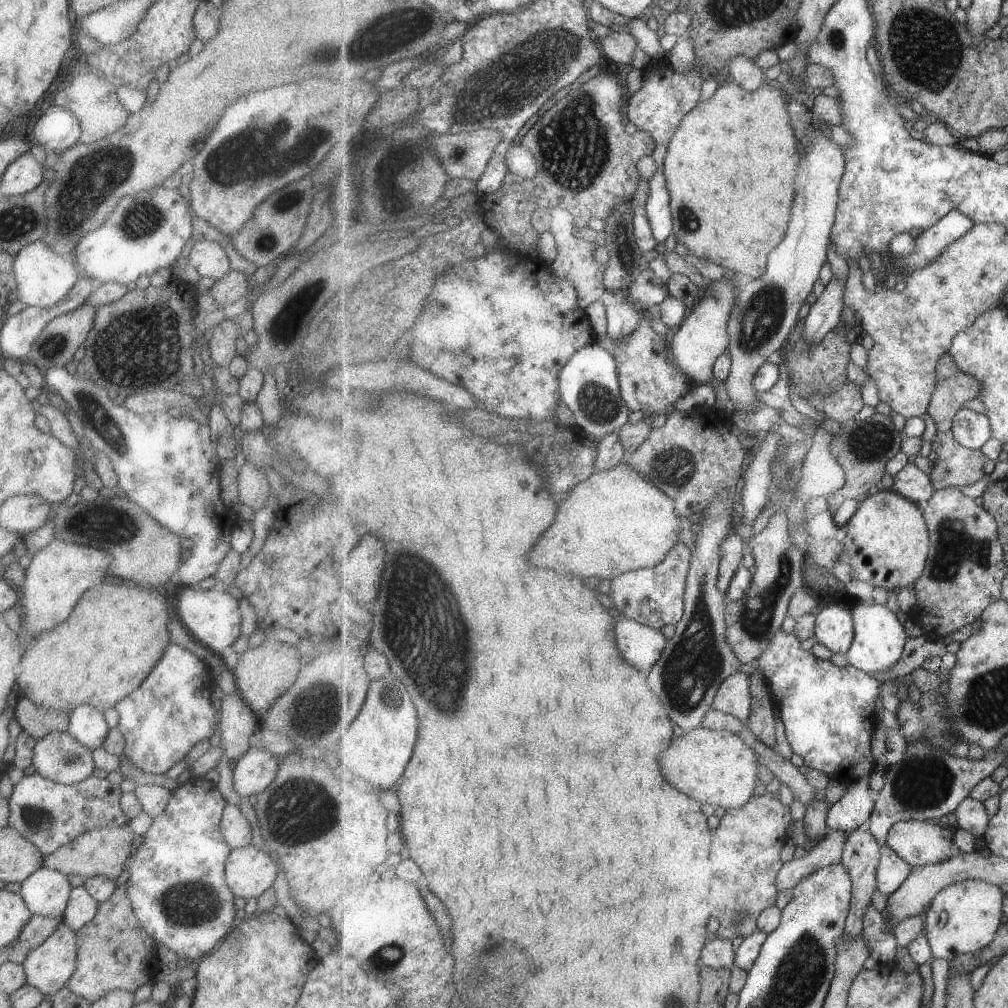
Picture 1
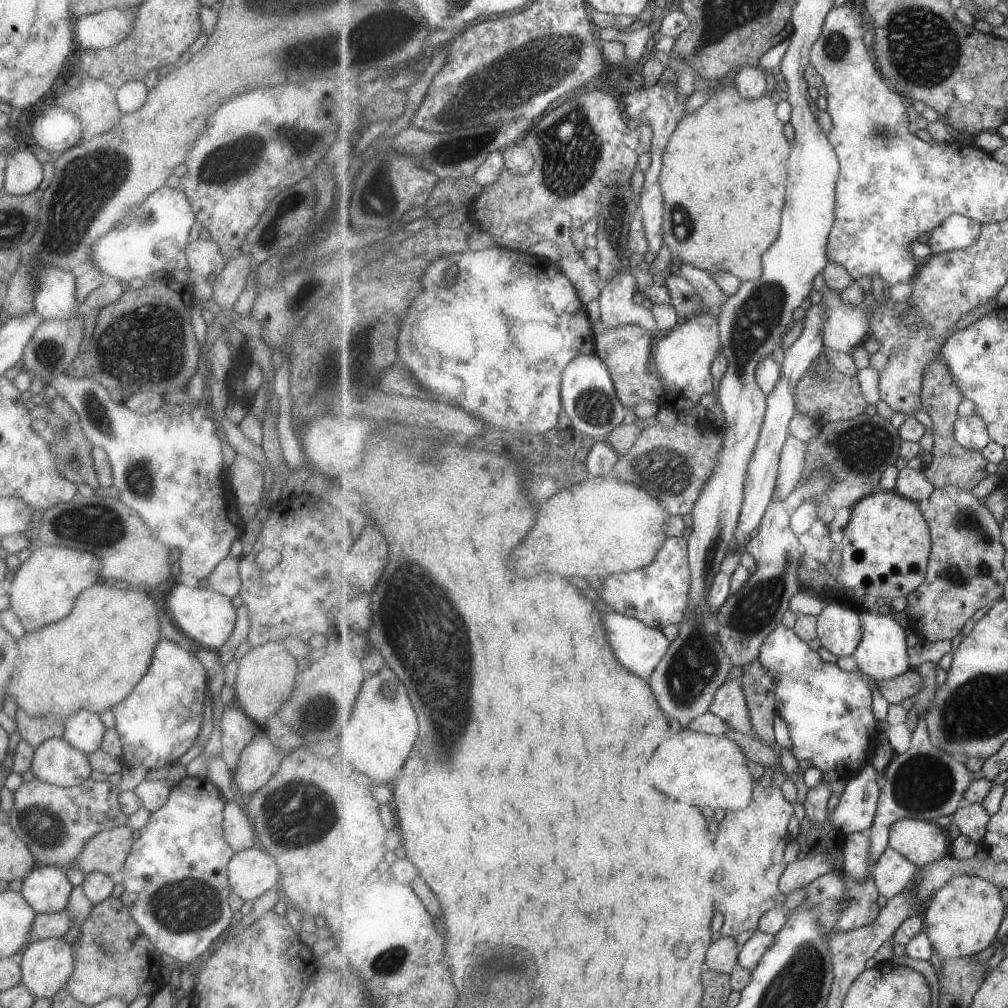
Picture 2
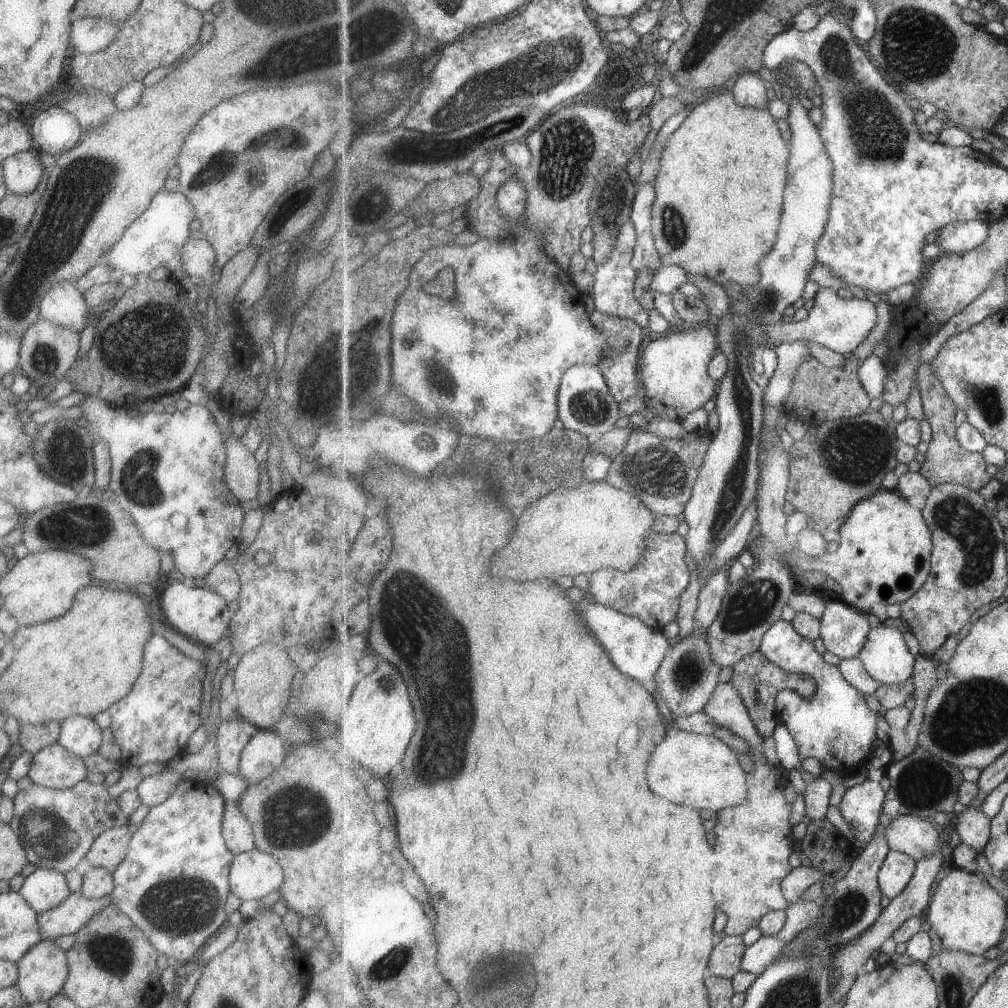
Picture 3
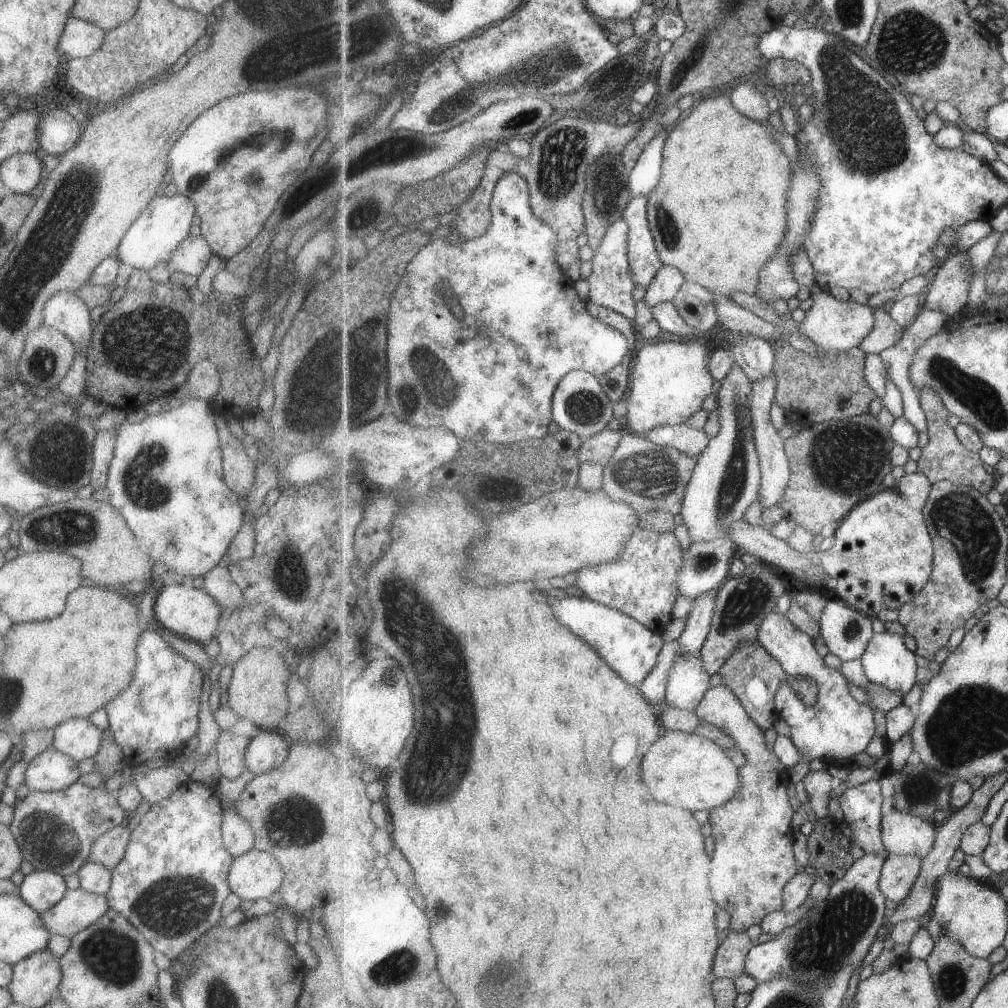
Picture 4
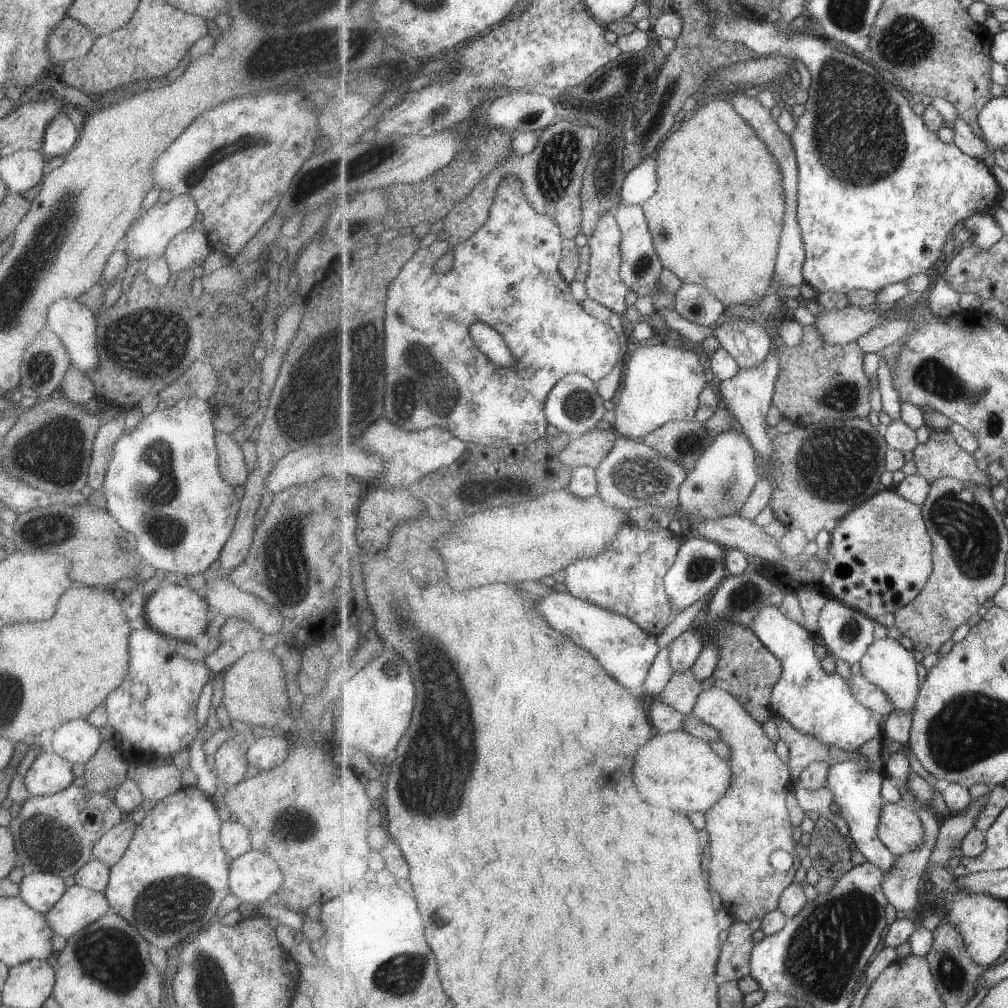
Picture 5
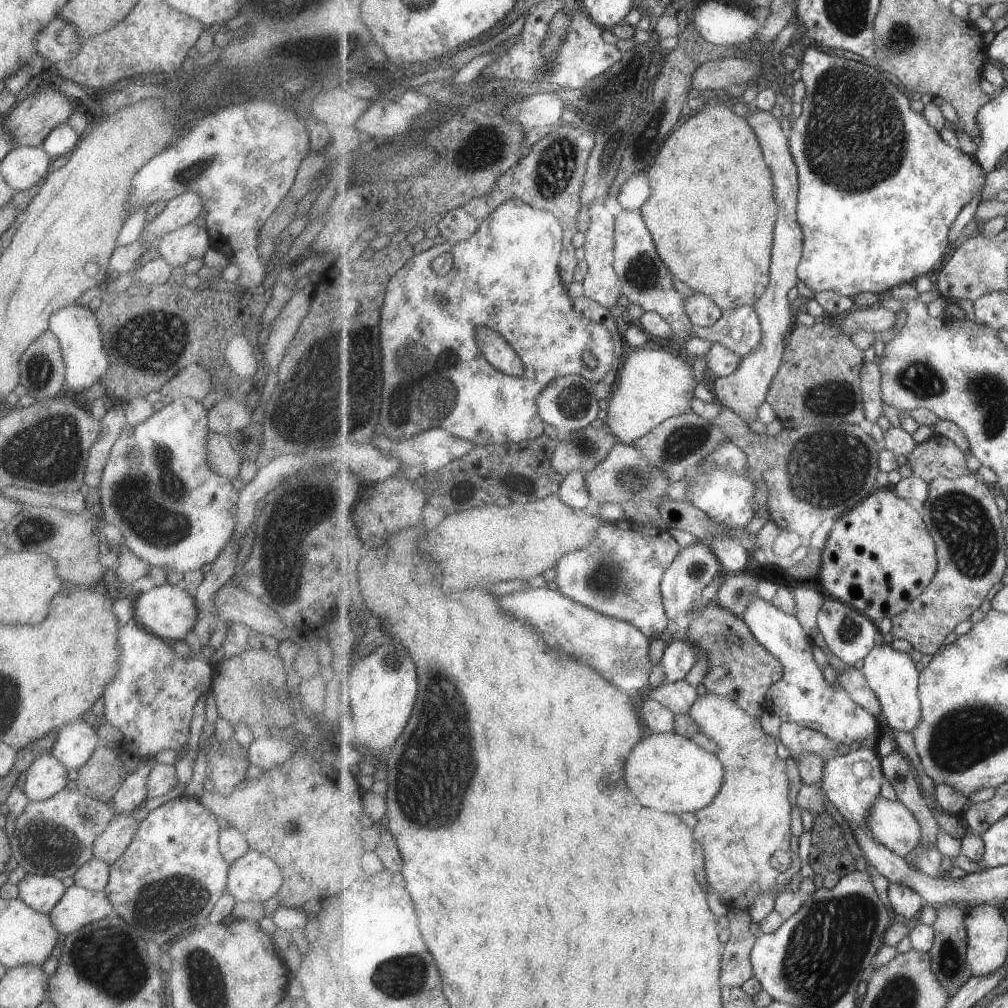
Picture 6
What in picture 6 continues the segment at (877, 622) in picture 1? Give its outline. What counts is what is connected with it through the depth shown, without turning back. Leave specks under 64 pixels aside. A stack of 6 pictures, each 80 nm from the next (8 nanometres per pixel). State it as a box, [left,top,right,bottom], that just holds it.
[862,643,922,733]

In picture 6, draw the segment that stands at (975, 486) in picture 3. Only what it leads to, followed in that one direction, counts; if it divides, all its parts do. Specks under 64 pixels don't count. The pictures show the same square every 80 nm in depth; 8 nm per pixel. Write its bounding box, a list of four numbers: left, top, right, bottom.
[907,434,976,483]

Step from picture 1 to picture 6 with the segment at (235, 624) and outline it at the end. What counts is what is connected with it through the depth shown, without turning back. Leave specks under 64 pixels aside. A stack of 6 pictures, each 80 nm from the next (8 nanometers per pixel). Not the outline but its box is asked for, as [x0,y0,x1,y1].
[133,585,198,642]

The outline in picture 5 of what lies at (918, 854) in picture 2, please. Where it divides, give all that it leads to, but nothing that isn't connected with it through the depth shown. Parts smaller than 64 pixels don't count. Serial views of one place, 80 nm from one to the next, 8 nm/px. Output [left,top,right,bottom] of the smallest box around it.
[878,802,926,856]

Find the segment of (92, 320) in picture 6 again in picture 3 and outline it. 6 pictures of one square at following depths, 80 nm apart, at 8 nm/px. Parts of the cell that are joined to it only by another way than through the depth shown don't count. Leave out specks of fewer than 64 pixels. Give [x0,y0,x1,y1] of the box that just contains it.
[38,281,88,332]

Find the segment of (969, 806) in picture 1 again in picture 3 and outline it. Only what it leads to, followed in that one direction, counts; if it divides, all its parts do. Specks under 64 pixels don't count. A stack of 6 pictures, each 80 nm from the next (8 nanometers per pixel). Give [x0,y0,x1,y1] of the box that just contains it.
[956,807,992,850]

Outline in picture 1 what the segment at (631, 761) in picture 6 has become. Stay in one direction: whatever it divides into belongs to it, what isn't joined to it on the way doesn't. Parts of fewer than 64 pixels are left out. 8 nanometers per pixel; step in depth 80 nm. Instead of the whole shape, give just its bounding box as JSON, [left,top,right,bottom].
[661,725,759,808]

